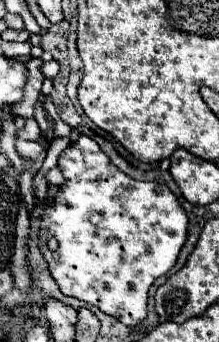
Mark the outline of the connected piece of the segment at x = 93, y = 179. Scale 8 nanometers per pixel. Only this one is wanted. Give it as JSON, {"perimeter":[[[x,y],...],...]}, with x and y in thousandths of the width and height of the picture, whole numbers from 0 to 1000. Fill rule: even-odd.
{"perimeter":[[[361,398],[352,415],[333,415],[297,444],[279,444],[269,456],[269,485],[288,497],[288,515],[297,515],[297,538],[269,550],[247,582],[242,602],[219,602],[196,614],[187,632],[187,678],[178,678],[178,696],[187,696],[187,737],[205,749],[205,760],[224,766],[224,789],[233,789],[233,807],[251,813],[251,825],[269,830],[269,842],[306,860],[306,865],[342,865],[397,889],[425,889],[443,895],[461,912],[498,918],[498,924],[525,924],[543,942],[580,947],[580,953],[626,953],[662,924],[671,924],[671,854],[680,842],[699,836],[708,813],[726,813],[735,801],[772,795],[817,749],[817,731],[826,719],[845,713],[845,690],[854,690],[854,620],[836,614],[836,602],[817,596],[808,573],[772,556],[763,538],[735,538],[735,532],[644,532],[644,526],[616,526],[598,515],[580,515],[571,503],[553,503],[479,444],[461,444],[452,421],[434,409],[416,409],[406,398]],[[224,696],[260,696],[269,708],[269,725],[242,737],[215,725],[215,702]]]}

